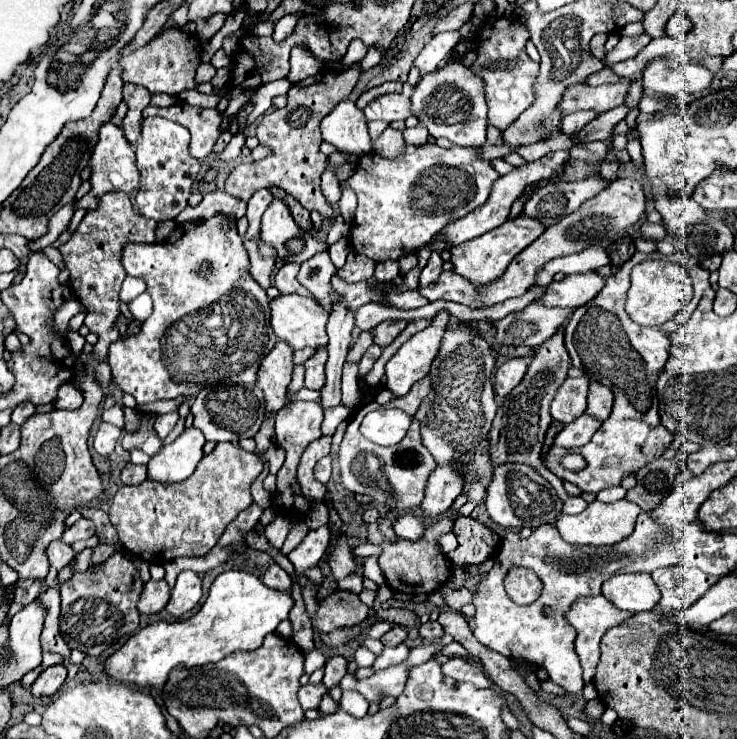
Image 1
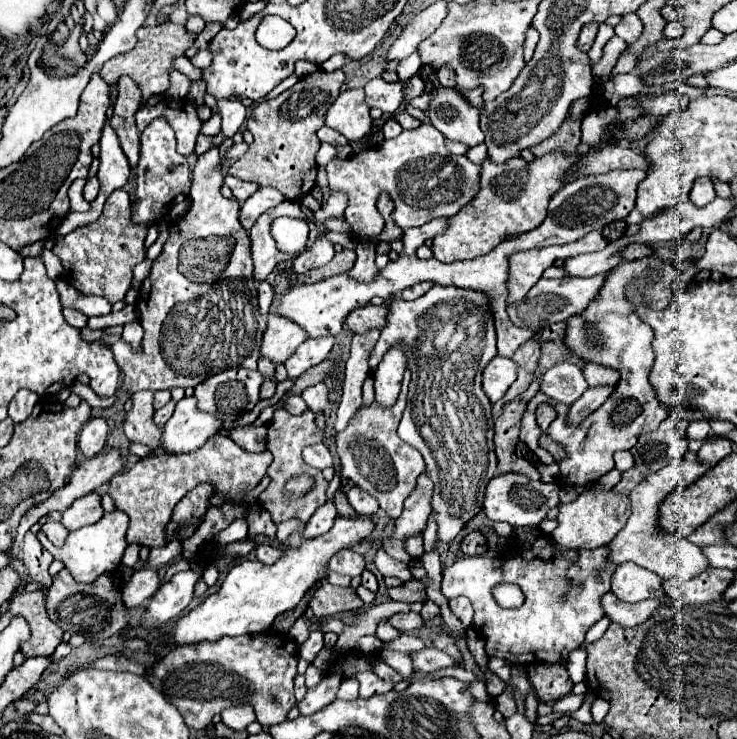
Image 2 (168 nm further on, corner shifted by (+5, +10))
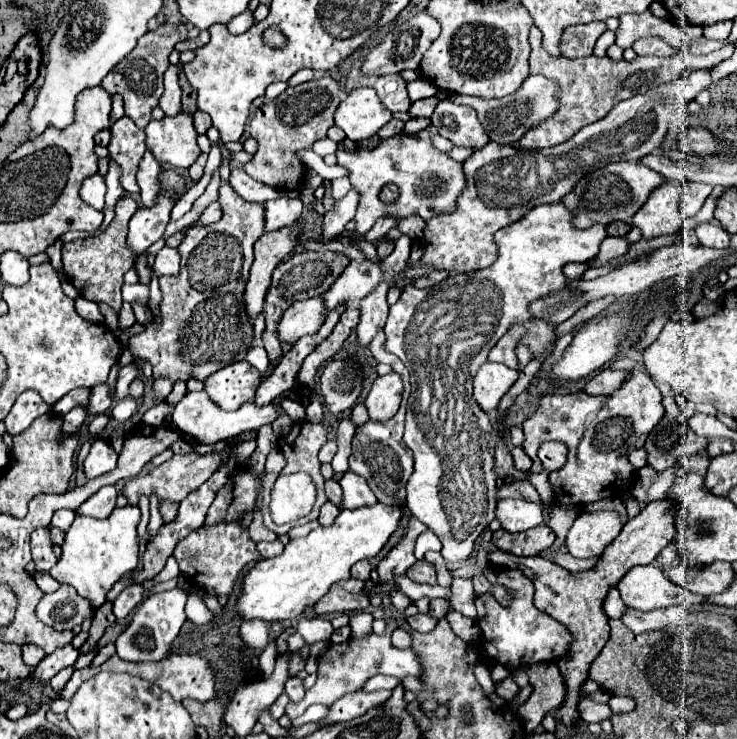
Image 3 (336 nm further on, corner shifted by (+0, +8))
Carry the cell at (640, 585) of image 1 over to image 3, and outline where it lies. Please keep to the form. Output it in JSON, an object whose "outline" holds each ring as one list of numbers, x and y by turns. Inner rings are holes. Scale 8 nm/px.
{"outline":[[636,565,632,567,616,585,624,603,632,609,650,611,668,605,694,605,702,603,700,595,672,583,664,577,662,569,656,565]]}

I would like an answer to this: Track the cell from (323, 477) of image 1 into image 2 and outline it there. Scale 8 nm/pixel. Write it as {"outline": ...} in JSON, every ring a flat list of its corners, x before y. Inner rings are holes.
{"outline":[[325,443,305,447,303,459,305,459,305,463,309,463,311,467,317,467,317,469,325,469,325,467,333,465,333,457,331,457,329,449,325,447]]}

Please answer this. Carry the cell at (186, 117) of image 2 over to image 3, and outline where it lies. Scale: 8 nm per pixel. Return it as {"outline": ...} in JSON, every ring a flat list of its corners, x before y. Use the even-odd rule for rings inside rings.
{"outline":[[178,113,174,117,164,117,160,121,150,121,144,127,146,147,160,163,172,163,176,169,188,169,200,155,196,143,194,119,188,113]]}

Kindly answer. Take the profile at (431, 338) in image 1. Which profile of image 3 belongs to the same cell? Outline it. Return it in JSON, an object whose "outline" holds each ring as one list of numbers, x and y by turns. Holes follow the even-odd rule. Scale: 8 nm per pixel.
{"outline":[[388,373,384,377,378,377,366,397,370,419,374,421,392,419,400,409,402,391,404,391,402,377,398,373]]}

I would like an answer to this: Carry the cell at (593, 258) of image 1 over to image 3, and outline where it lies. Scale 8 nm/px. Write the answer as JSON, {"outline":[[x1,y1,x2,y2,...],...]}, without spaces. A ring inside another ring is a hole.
{"outline":[[562,203,534,207,534,211,524,215,524,219,500,229,494,235,494,241,498,245,498,259,492,267,466,275,452,273,444,283,430,289,416,289,412,285,406,285,398,303,390,307,390,315,384,327,384,349,398,355,412,373,412,397,408,399,404,443,414,451,414,473,406,485,406,507,414,517,426,523,430,531,436,533,436,537,442,541,442,557,452,563,468,559,474,549,476,537,494,519,496,507,498,487,494,455,492,451,488,451,492,441,492,421,480,409,472,395,476,371,484,361,488,361,490,349,514,323,522,323,528,327,528,337,523,337,519,344,528,345,534,351,534,357,544,357,544,353,550,353,554,329,548,327,544,321,532,321,528,313,528,303,542,295,548,295,554,289,564,287,566,277,562,275,562,265,596,257,600,243,608,237,604,225,596,225,584,231,574,229,570,223,570,213,562,207]]}

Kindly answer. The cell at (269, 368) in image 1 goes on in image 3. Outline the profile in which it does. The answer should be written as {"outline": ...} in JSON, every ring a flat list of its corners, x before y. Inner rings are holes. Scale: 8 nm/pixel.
{"outline":[[318,297,292,303,278,323,278,339,294,345,300,337,314,335,322,325,322,309,324,305]]}

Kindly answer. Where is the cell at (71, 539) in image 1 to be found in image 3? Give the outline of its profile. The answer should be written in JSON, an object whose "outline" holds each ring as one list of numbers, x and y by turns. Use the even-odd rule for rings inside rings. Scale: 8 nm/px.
{"outline":[[102,487,96,495,92,495,92,499,86,499,86,503,82,503,76,513,94,519,106,519,116,507,116,495,116,487]]}

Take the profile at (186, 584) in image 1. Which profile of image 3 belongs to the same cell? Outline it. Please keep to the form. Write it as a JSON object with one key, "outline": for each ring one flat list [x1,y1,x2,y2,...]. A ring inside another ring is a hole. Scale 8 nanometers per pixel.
{"outline":[[180,587,150,595,136,609,128,629,118,637,116,653,126,661,136,661,136,663,138,661,160,661,160,659,164,659,168,649,170,649,170,643,178,637,180,627,186,621,186,613,184,613,186,601,188,601,188,593]]}

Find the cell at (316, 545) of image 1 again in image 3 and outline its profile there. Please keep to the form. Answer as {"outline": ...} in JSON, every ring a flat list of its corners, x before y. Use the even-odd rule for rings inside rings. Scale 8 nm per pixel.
{"outline":[[328,501,328,503,324,503,324,505,322,505,322,509,320,509,318,523,320,523,322,527,328,527,328,525,332,525,332,523,334,523,334,519,338,517,338,513,340,513,340,509]]}

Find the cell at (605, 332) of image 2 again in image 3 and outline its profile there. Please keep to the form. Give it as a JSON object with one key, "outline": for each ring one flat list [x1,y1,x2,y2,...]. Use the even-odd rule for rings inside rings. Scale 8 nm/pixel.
{"outline":[[634,369,626,377,622,387,618,391,614,391,614,395,610,395,610,397,572,397,572,395,544,395,544,397,540,397,536,411,532,415,528,415,528,419,522,425,524,435,526,435,526,439,522,443,522,449,534,461,530,471,540,473,540,471,544,471,544,467,542,467,542,461,538,459,536,451,542,443,562,441,568,447,566,465,548,475,550,483,552,483,552,489,554,489,554,501,556,503,578,505,578,503,600,501,600,499,606,499,606,497,620,497,634,483,634,467,628,463,626,453,632,451,632,449,644,447,644,441,646,441,648,433,654,429,654,425,662,417,664,417,664,407,662,407,662,395,660,395,658,387,646,375,644,369]]}

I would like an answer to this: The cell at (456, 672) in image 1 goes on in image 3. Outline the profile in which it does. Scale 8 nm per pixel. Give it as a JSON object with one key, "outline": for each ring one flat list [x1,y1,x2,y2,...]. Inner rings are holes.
{"outline":[[388,621,388,629,384,635,374,635,370,633,364,639,348,639,340,645,330,645,328,651,318,659,318,681,314,683,312,689,306,691,306,697,298,703,290,703,286,707,286,715,290,719,300,717,310,705,314,703,324,703,324,705,332,705,334,701,338,701,342,695,352,693,352,691,360,691,362,685,366,683,366,679,384,673,384,675,394,675,398,679,404,679,408,675,412,677,420,677,424,673,422,661,420,657,416,657,416,653,412,649,396,649,390,643,390,633,396,629,396,621]]}

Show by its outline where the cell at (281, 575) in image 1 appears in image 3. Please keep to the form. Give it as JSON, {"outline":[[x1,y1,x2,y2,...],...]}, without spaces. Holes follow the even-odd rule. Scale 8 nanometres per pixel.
{"outline":[[276,539,276,541,272,541,272,543,258,543,258,551,260,551,260,555,262,557,278,557,280,555,280,551,284,549,284,545]]}

